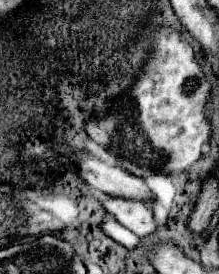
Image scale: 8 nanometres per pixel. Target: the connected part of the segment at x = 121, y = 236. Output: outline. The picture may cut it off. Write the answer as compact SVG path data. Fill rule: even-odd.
M108 216L104 222L102 222L102 230L104 230L104 234L106 236L110 236L112 240L116 240L118 244L122 244L122 246L126 246L126 248L134 248L138 242L140 242L140 238L136 236L136 234L132 234L130 230L126 230L122 224L118 224L112 216Z

